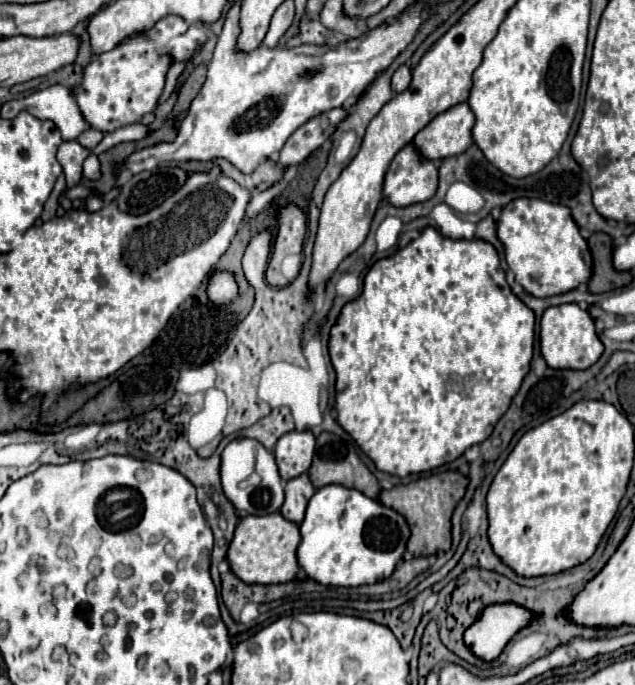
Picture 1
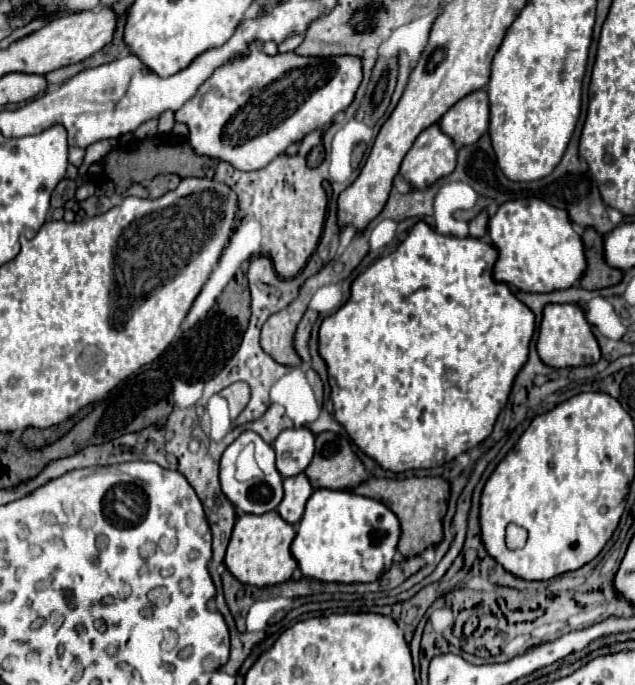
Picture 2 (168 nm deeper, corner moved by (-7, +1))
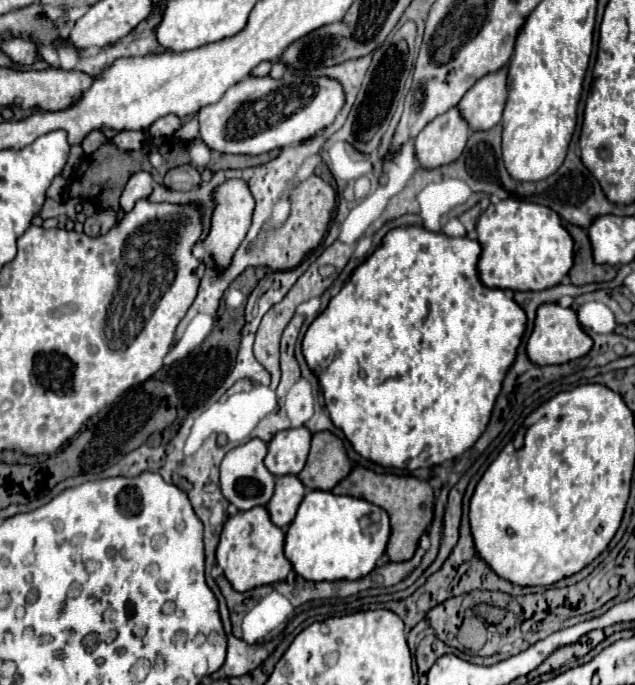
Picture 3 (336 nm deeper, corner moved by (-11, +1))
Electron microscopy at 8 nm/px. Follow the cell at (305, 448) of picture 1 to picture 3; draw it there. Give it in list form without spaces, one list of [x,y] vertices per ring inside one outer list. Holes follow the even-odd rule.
[[[304,426],[278,432],[268,442],[268,454],[264,458],[266,468],[274,476],[298,474],[306,464],[308,450],[310,450],[310,438],[312,434]]]

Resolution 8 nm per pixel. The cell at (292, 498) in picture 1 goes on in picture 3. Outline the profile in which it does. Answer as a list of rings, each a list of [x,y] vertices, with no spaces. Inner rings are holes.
[[[278,476],[272,500],[268,500],[266,510],[272,518],[272,522],[280,528],[286,530],[290,522],[296,516],[296,510],[306,494],[306,488],[296,476]]]

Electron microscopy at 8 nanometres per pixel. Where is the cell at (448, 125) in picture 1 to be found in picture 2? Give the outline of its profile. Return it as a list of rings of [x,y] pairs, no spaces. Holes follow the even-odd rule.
[[[476,90],[456,102],[438,122],[440,130],[454,140],[458,148],[474,144],[488,130],[488,94]]]

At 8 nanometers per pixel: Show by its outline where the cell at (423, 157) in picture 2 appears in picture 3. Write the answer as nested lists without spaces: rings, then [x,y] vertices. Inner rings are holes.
[[[458,106],[436,116],[416,136],[416,156],[424,168],[438,168],[454,162],[470,136],[470,126],[462,118]]]

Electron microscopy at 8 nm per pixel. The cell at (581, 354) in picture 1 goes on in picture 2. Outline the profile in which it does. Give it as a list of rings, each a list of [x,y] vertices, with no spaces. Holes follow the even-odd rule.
[[[548,304],[544,308],[544,318],[540,324],[540,336],[536,348],[540,360],[552,368],[592,366],[600,360],[600,346],[592,332],[592,326],[588,324],[586,314],[574,304]]]

